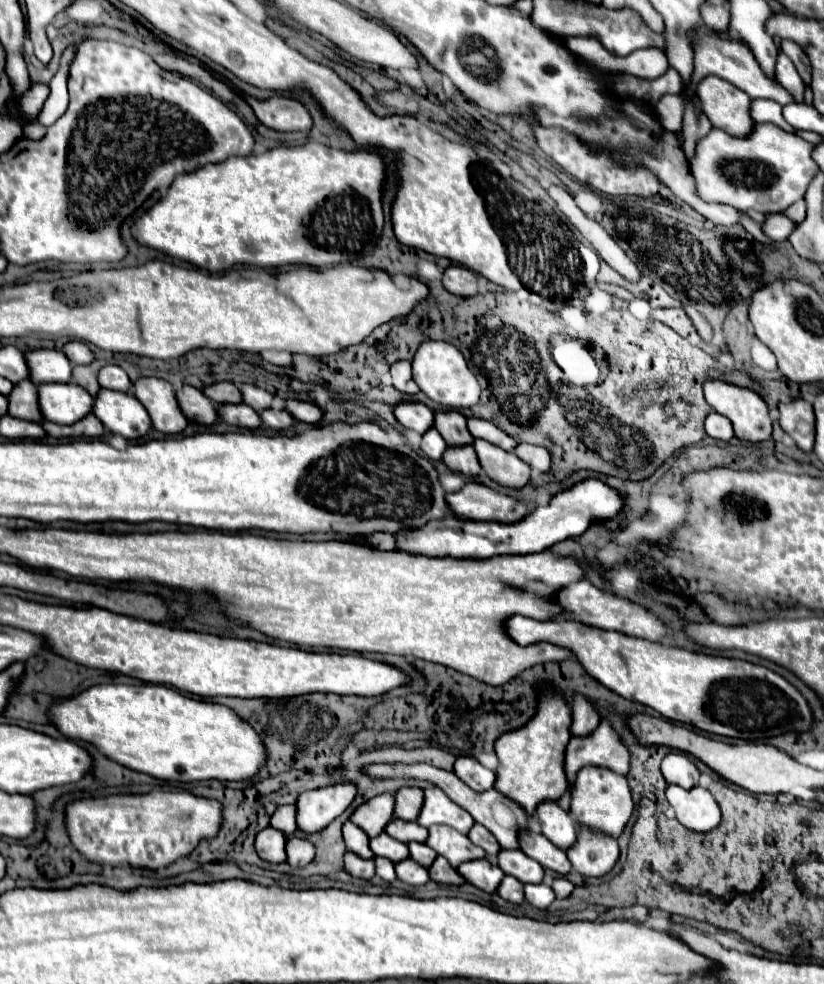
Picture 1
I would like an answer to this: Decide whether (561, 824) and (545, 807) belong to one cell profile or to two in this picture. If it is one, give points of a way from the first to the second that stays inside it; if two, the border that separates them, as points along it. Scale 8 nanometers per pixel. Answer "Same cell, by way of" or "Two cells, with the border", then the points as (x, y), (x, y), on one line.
Same cell, by way of (550, 820)

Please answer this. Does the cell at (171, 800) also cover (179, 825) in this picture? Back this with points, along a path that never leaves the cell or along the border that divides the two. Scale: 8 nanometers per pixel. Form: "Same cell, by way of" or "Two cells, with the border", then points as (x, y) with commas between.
Same cell, by way of (177, 812)

